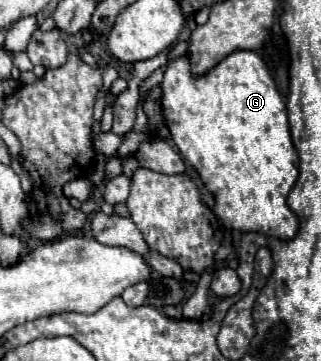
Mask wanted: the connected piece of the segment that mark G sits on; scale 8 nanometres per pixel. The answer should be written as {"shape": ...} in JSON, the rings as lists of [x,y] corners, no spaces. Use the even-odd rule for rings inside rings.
{"shape":[[[235,50],[203,76],[193,76],[189,62],[181,62],[181,56],[175,58],[173,62],[169,62],[169,66],[165,70],[165,80],[161,82],[161,90],[165,90],[165,100],[161,96],[161,106],[165,102],[163,118],[165,118],[165,124],[167,124],[169,132],[171,132],[171,138],[175,142],[175,146],[179,148],[181,156],[199,172],[205,188],[215,196],[213,212],[223,222],[226,229],[239,230],[239,228],[245,228],[241,232],[259,232],[259,234],[265,234],[265,236],[277,236],[277,238],[283,238],[283,240],[291,240],[297,234],[299,224],[297,224],[297,216],[287,206],[287,194],[291,192],[291,186],[295,186],[295,182],[299,178],[299,156],[297,156],[297,152],[293,148],[293,142],[291,142],[285,102],[283,102],[281,94],[277,92],[277,86],[275,86],[271,74],[269,74],[265,62],[259,58],[257,52],[258,50]]]}

